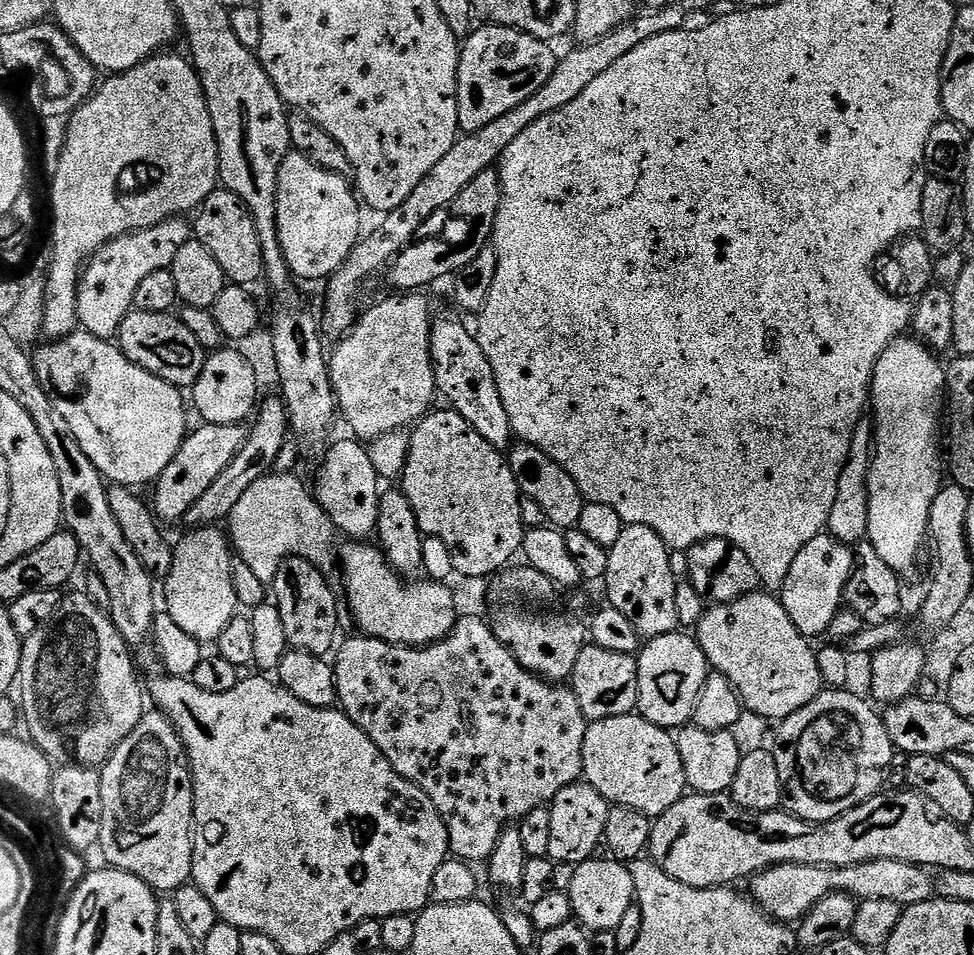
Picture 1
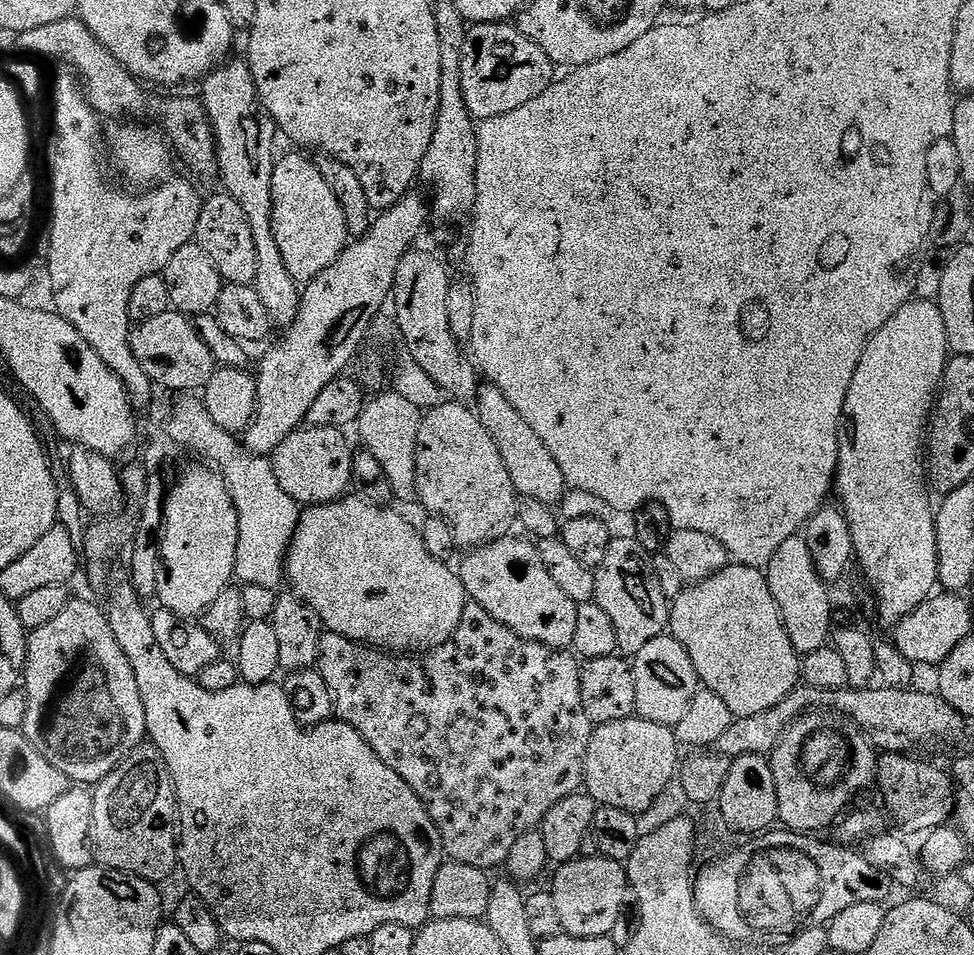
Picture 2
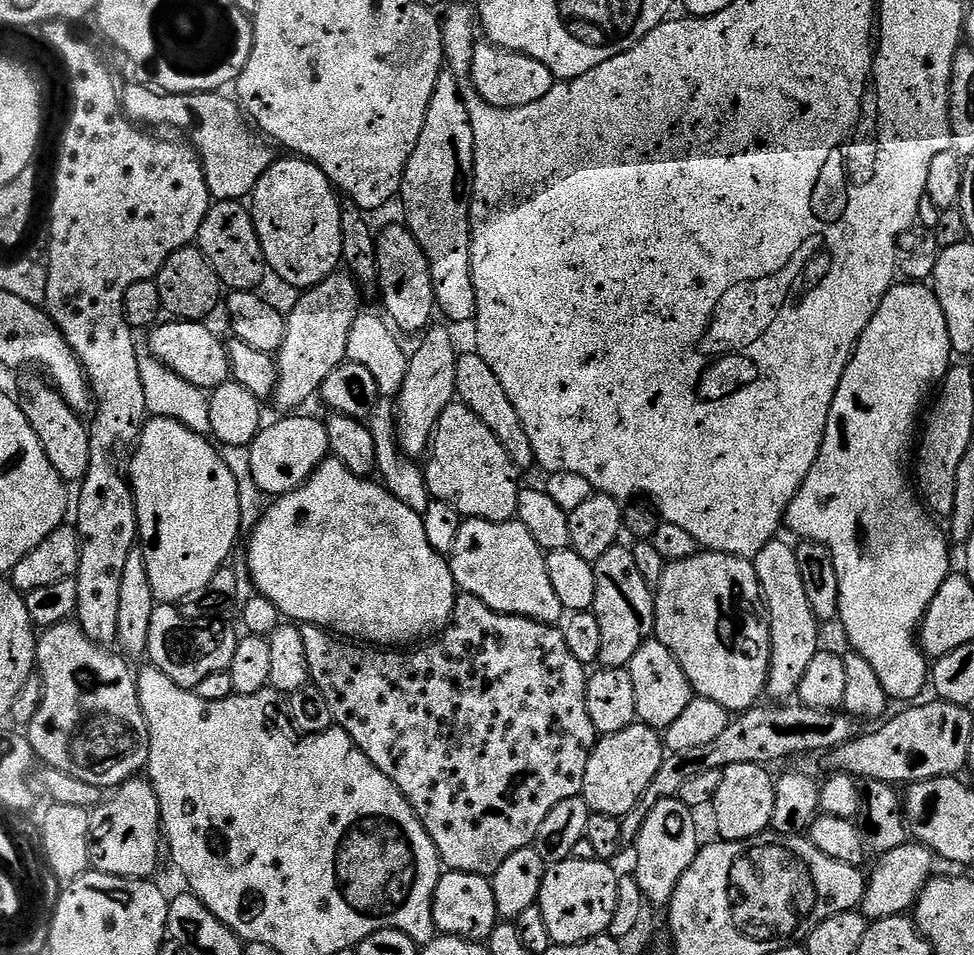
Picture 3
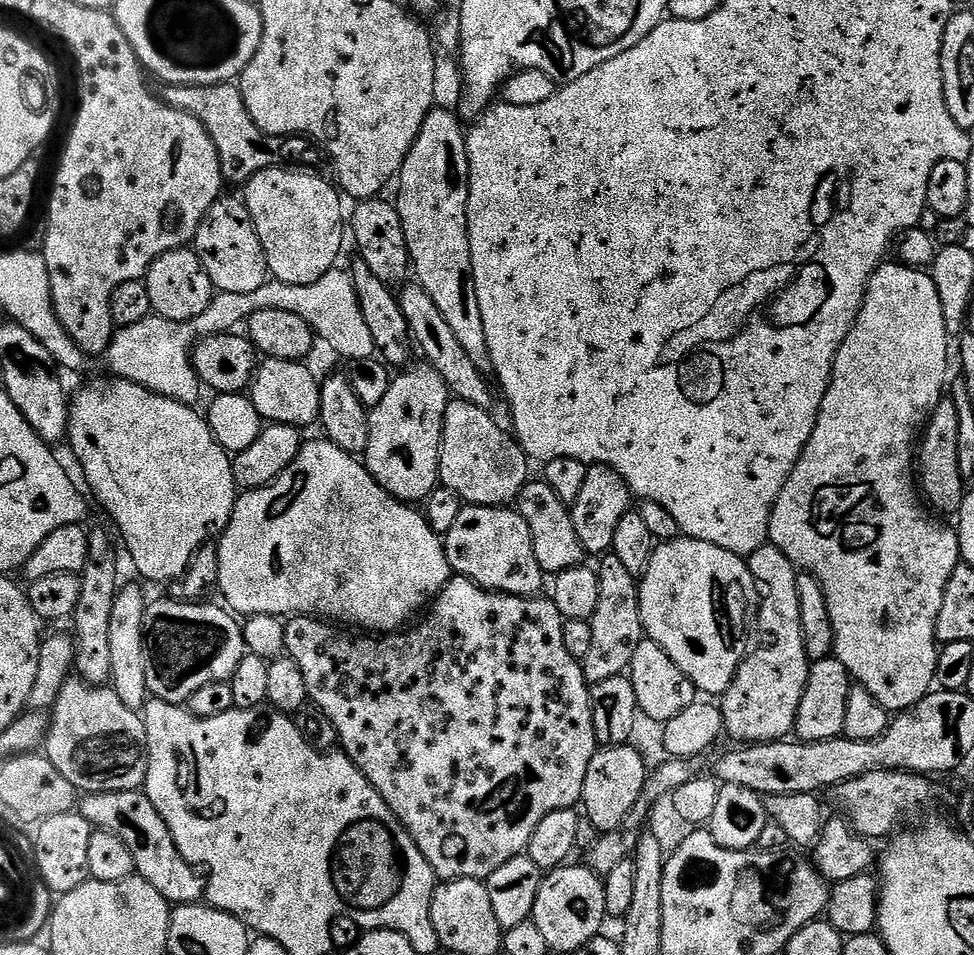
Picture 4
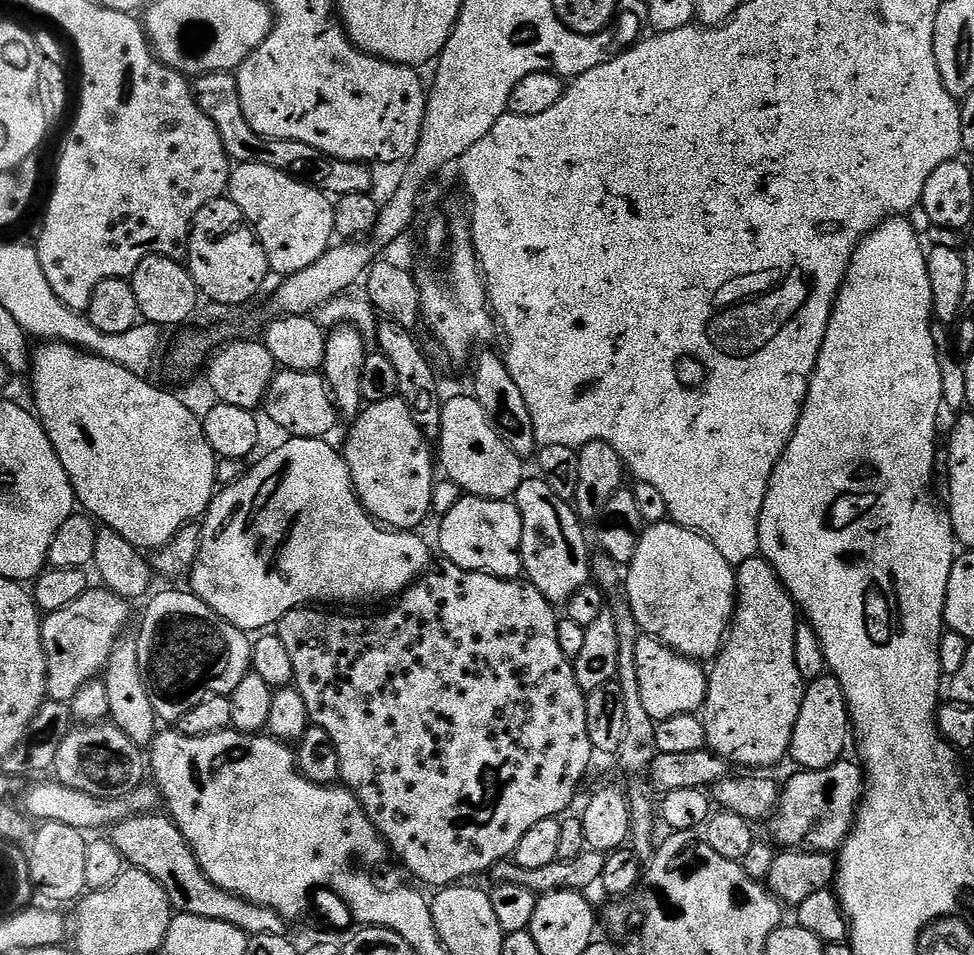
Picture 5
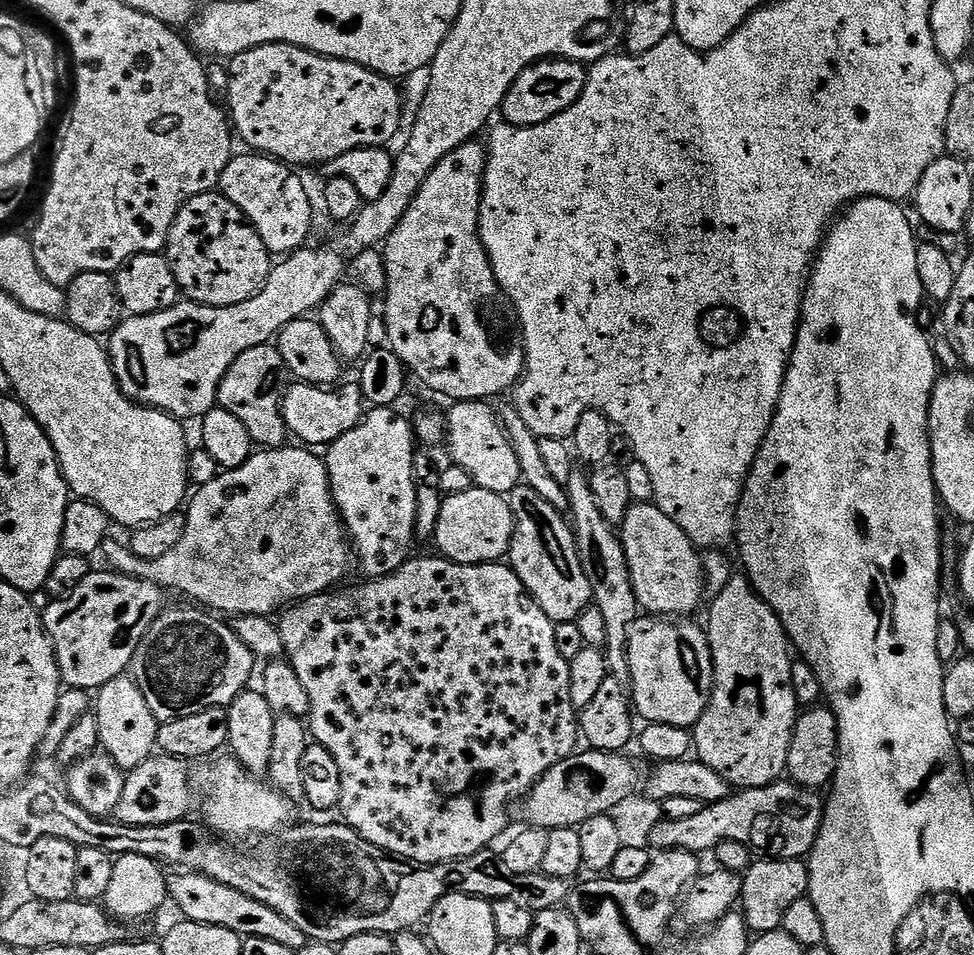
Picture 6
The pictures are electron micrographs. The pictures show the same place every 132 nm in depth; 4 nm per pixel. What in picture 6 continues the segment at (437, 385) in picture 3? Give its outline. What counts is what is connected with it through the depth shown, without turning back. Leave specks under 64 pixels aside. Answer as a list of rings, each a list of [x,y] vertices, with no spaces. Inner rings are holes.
[[[395,407],[372,408],[365,411],[360,424],[354,426],[342,438],[327,445],[326,463],[332,500],[340,511],[340,519],[344,521],[344,530],[348,533],[350,547],[355,559],[360,560],[360,568],[365,577],[375,578],[388,576],[396,572],[410,559],[408,552],[412,548],[412,540],[416,534],[416,457],[418,440],[413,433],[413,425],[409,417],[399,416]]]

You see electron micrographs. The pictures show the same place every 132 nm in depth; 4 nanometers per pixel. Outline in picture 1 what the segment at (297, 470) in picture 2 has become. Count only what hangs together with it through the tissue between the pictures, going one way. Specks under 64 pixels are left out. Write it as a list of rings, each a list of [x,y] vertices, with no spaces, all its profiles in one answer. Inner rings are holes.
[[[347,439],[338,441],[336,445],[333,443],[323,453],[324,461],[316,472],[314,495],[333,526],[343,535],[345,532],[348,538],[368,538],[376,531],[382,480],[370,460],[367,447],[359,439]]]

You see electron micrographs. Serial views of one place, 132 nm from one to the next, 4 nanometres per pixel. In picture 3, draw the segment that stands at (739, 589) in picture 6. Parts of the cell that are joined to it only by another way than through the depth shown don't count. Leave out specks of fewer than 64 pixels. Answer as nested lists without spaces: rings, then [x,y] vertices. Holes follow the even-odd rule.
[[[783,538],[771,540],[754,557],[756,573],[760,579],[762,600],[766,605],[770,630],[772,631],[772,666],[768,671],[767,695],[776,702],[784,702],[797,695],[802,674],[810,667],[814,654],[821,651],[821,621],[816,619],[806,596],[802,582],[802,570],[798,570],[796,549]]]

